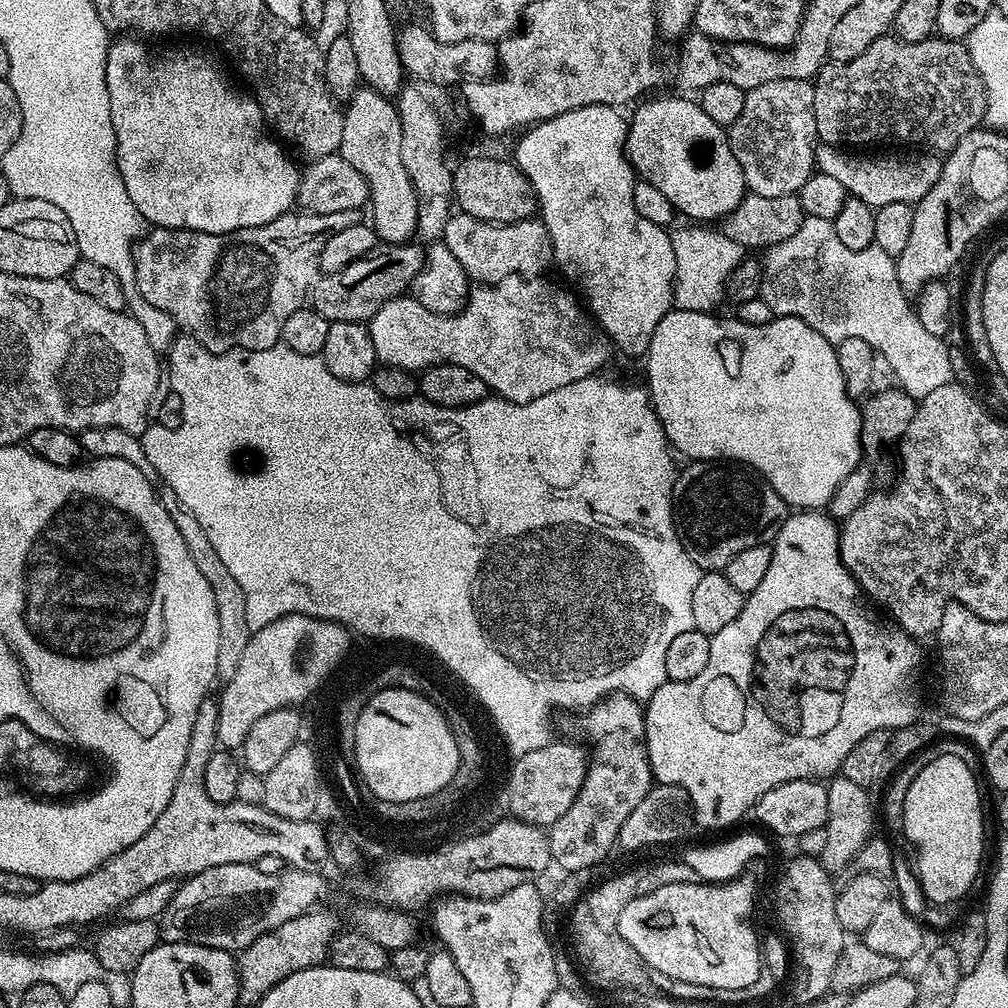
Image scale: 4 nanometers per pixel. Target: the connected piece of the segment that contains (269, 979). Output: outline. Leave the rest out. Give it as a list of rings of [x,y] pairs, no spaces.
[[[313,910],[298,918],[290,918],[274,930],[262,934],[238,954],[236,969],[240,975],[241,1005],[255,1006],[282,978],[290,978],[298,970],[321,967],[329,959],[331,942],[338,933],[336,920],[328,912]]]

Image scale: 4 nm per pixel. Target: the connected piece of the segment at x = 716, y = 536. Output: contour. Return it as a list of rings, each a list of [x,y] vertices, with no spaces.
[[[694,460],[687,466],[689,468],[679,469],[672,487],[672,519],[676,521],[676,532],[686,554],[690,554],[692,561],[700,567],[701,573],[723,572],[730,558],[742,554],[742,550],[750,550],[750,546],[775,540],[778,530],[790,514],[790,508],[763,476],[736,462]]]

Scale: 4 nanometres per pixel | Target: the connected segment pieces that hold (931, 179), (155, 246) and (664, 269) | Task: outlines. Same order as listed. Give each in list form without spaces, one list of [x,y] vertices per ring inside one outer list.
[[[821,143],[815,149],[815,167],[819,171],[830,174],[842,182],[849,196],[857,196],[872,209],[890,206],[890,202],[906,202],[915,205],[938,182],[938,174],[942,163],[936,154],[920,154],[924,156],[884,156],[881,160],[871,160],[868,156],[855,156],[855,151],[845,150],[834,144]]]
[[[303,210],[282,212],[278,218],[262,226],[223,232],[215,236],[196,232],[192,228],[158,228],[145,231],[135,245],[134,274],[136,288],[158,310],[166,310],[185,333],[195,336],[206,351],[221,353],[233,350],[266,350],[281,343],[282,326],[294,310],[305,307],[306,293],[320,272],[317,257],[320,251],[346,226],[361,223],[357,210],[342,210],[338,214],[314,214]]]
[[[599,104],[598,106],[582,106],[578,110],[570,110],[566,114],[558,114],[549,120],[542,120],[539,124],[531,125],[523,133],[524,137],[516,144],[516,156],[514,163],[517,168],[526,174],[526,178],[532,183],[532,189],[536,192],[539,219],[544,221],[546,230],[550,234],[552,243],[552,258],[555,267],[560,267],[560,272],[568,280],[573,280],[580,287],[579,299],[586,309],[589,317],[598,325],[599,331],[603,332],[619,350],[628,356],[645,357],[649,350],[650,338],[662,317],[673,309],[673,286],[676,279],[676,263],[674,262],[673,242],[669,231],[658,226],[654,222],[647,221],[639,214],[634,205],[634,186],[636,175],[632,164],[627,158],[628,143],[628,120],[622,116],[617,107],[611,104]]]

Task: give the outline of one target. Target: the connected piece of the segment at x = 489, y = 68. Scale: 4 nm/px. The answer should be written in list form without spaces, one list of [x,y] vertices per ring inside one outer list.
[[[423,23],[408,24],[396,34],[396,49],[404,63],[405,73],[417,81],[428,84],[456,84],[470,80],[487,80],[498,72],[498,48],[491,40],[442,42],[432,35]]]

